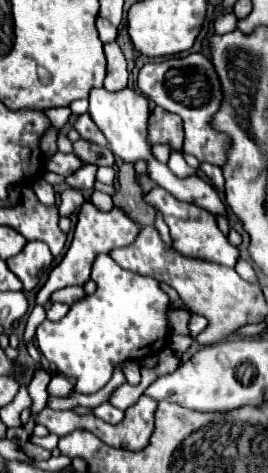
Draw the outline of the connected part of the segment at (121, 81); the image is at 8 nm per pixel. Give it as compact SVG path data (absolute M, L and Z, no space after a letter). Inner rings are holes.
M105 43L105 55L107 55L107 77L105 77L105 89L107 91L121 91L127 87L127 63L125 57L119 49L119 45L113 43Z

